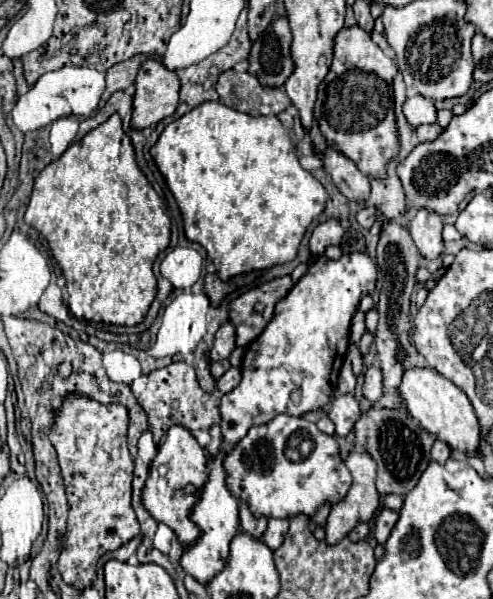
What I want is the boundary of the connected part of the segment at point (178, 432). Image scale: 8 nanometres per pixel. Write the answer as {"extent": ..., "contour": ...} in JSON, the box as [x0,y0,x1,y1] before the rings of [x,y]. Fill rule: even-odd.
{"extent":[142,426,208,546],"contour":[[[172,426],[162,444],[158,446],[158,454],[152,460],[150,474],[142,492],[144,508],[158,520],[164,522],[184,546],[192,546],[196,538],[202,534],[200,528],[190,520],[190,512],[200,498],[200,492],[208,480],[208,466],[206,466],[206,450],[196,442],[196,438],[182,426]]]}

